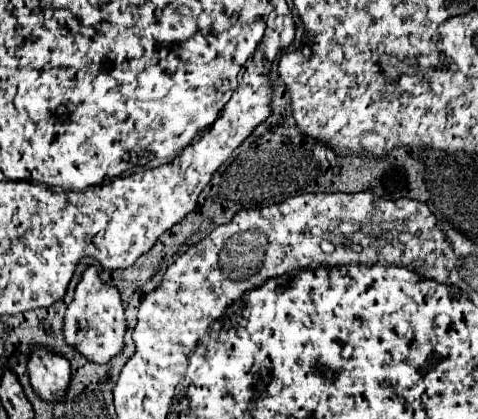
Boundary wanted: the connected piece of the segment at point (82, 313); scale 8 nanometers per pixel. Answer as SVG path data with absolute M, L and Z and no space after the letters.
M87 267L75 289L75 297L65 311L65 321L63 321L65 343L93 363L109 363L115 355L123 351L125 331L127 331L127 321L119 291L113 285L103 283L95 267Z

